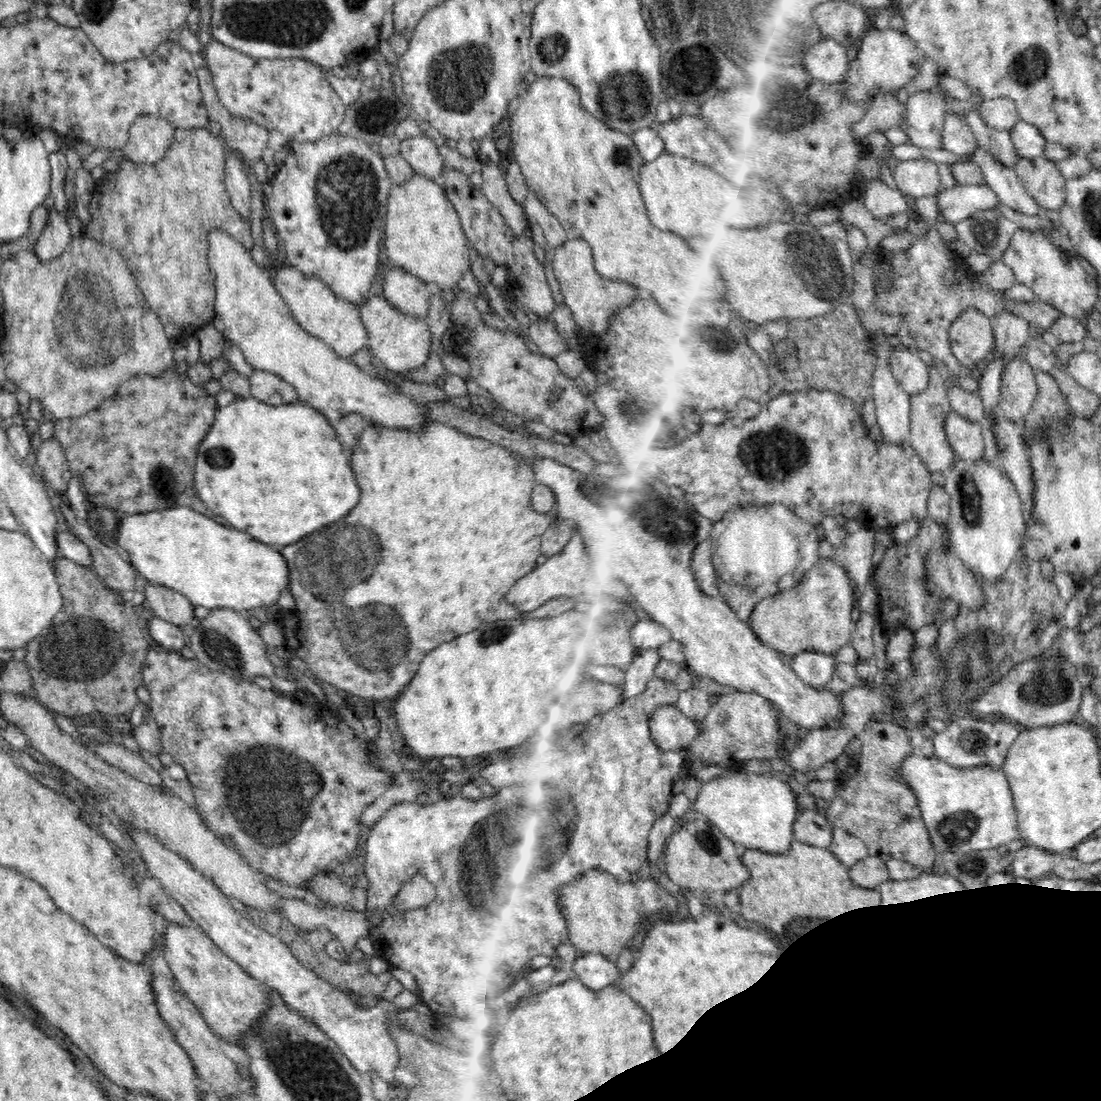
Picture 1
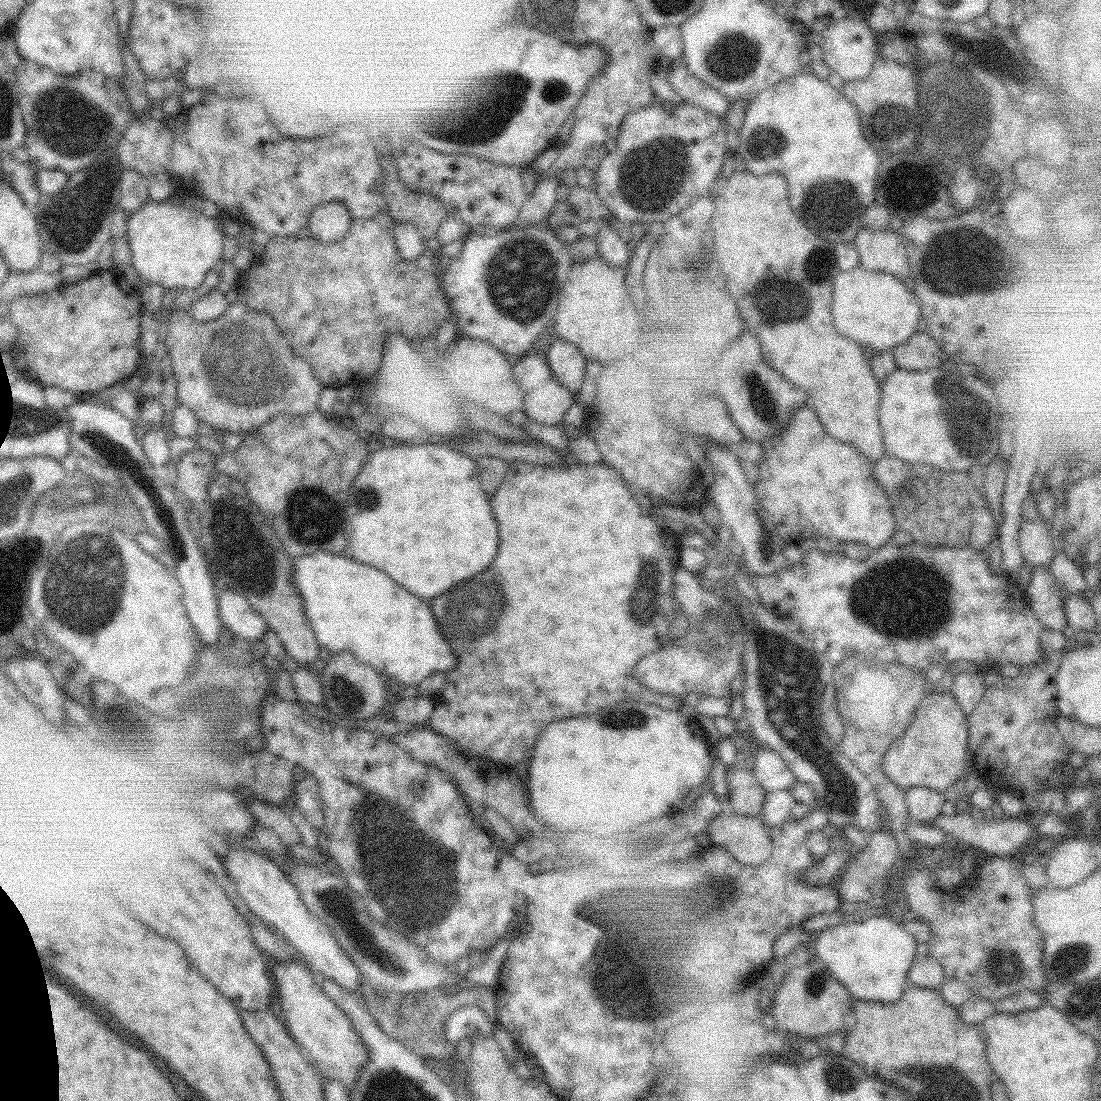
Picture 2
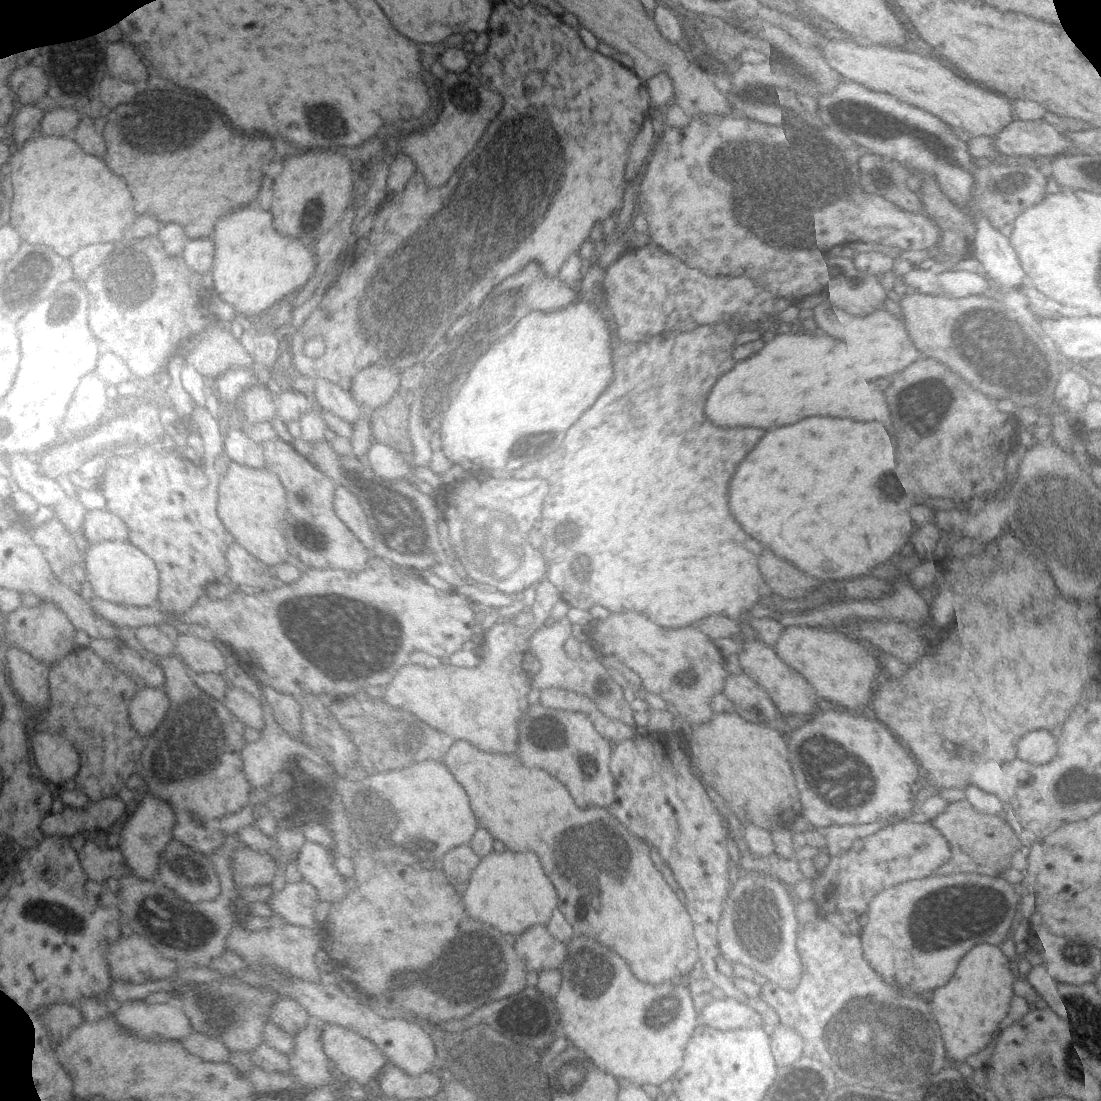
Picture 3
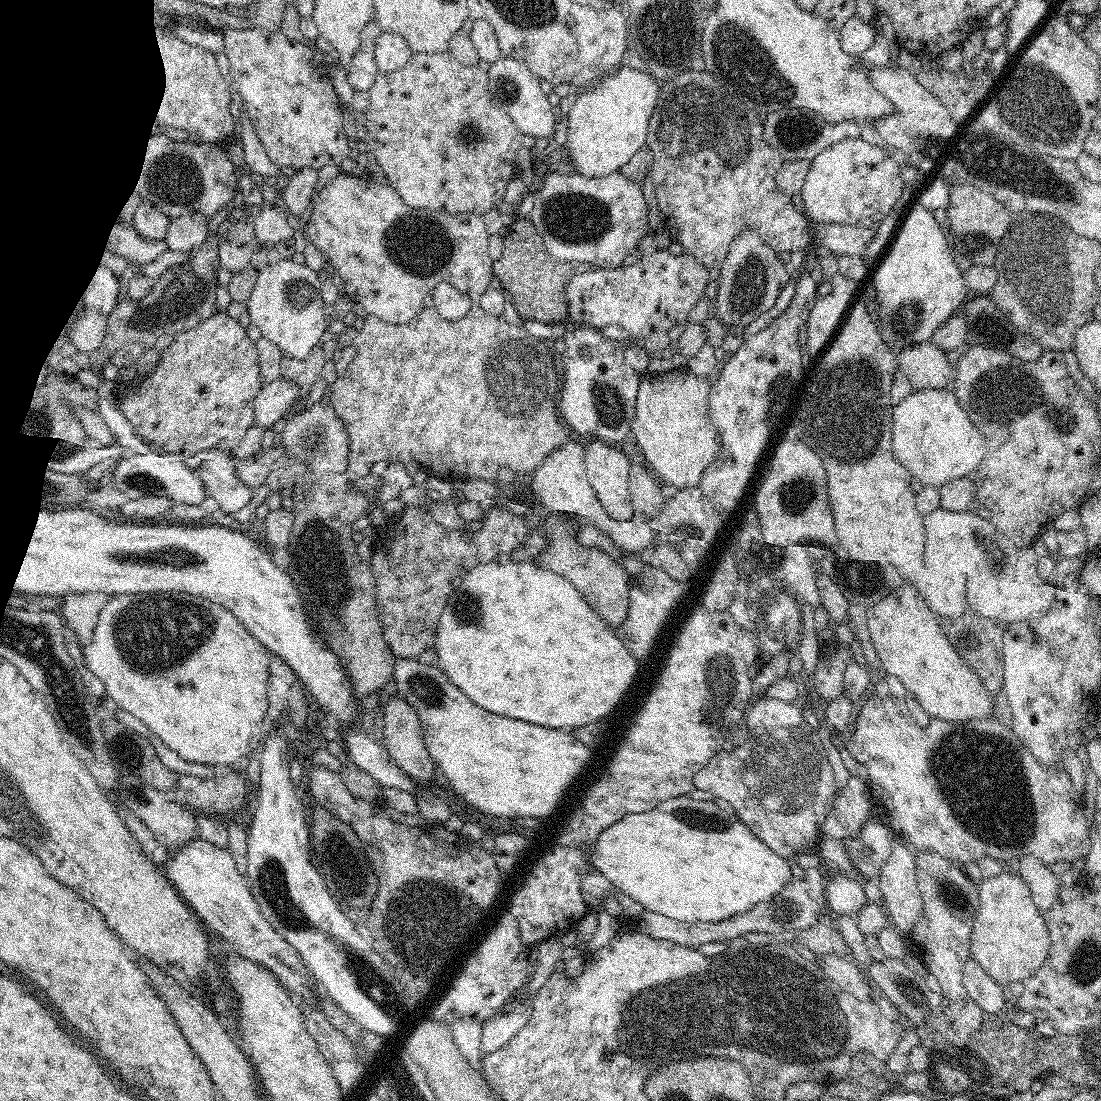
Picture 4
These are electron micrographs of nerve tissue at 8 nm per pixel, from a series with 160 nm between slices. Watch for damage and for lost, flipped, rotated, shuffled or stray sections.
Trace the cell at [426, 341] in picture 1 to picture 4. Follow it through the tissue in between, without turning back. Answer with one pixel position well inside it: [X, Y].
[607, 469]

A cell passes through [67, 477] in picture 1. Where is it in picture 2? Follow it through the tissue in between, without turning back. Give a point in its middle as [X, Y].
[195, 470]

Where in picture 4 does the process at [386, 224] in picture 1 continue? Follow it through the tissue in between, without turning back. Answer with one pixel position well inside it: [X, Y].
[672, 424]

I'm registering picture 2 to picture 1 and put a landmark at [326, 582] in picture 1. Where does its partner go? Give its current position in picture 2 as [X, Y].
[449, 635]

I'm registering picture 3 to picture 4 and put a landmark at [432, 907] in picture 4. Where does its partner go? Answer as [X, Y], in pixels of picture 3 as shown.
[802, 228]

